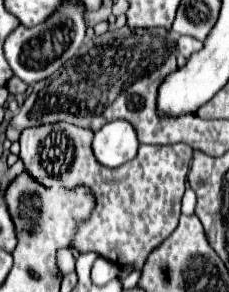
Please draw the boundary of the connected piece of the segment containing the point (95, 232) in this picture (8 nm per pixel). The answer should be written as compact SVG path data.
M57 122L57 124L47 124L47 126L37 126L37 128L27 128L21 134L21 154L19 158L23 160L25 172L39 182L45 188L61 188L73 190L75 186L87 186L93 196L95 196L95 208L91 216L85 222L77 224L77 232L73 236L71 248L85 254L85 252L95 252L101 258L119 264L121 266L131 266L133 270L143 270L143 264L147 256L161 246L161 242L171 236L171 232L177 228L179 216L181 216L181 198L185 192L185 178L189 172L189 162L193 156L193 148L185 144L173 144L173 146L141 146L133 162L119 166L117 170L109 170L105 166L97 166L97 160L93 158L91 152L91 130L67 124L67 122Z

